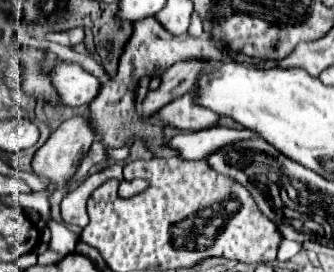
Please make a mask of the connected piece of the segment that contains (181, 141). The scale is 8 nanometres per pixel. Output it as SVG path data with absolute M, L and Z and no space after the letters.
M208 128L200 132L186 132L178 134L170 140L170 148L178 152L180 160L200 160L204 158L210 150L218 150L218 146L226 142L234 142L240 138L250 138L250 130L242 128Z

